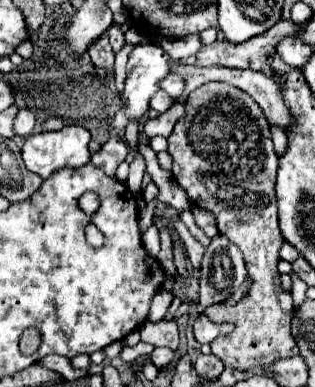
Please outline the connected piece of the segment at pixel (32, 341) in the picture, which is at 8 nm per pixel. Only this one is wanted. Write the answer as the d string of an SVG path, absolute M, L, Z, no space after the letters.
M25 330L25 334L21 336L21 342L19 342L19 346L21 346L21 352L23 354L33 354L37 348L39 348L39 332L37 330Z

